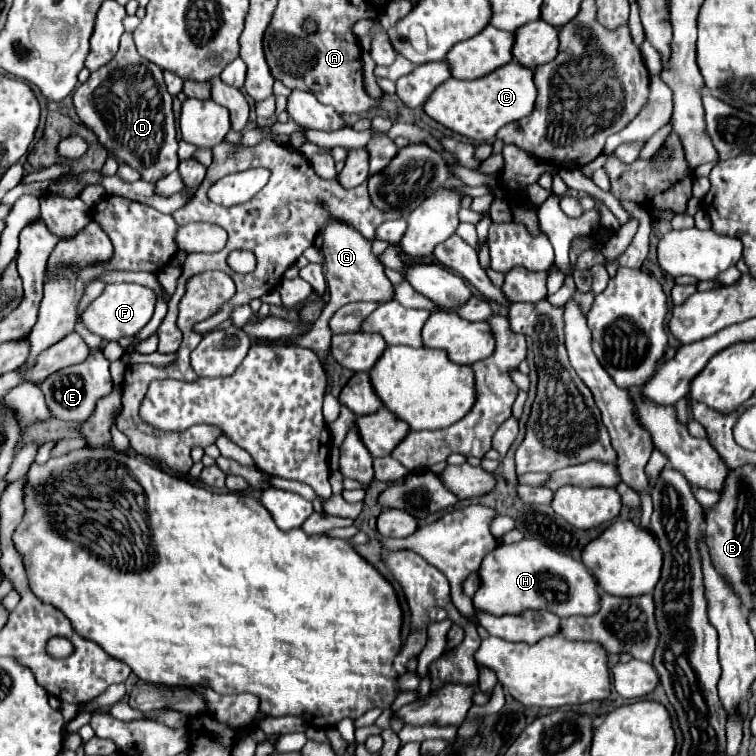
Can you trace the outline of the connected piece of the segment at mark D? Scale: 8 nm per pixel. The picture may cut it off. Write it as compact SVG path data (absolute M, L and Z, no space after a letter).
M128 32L122 34L118 54L108 64L104 64L100 70L92 72L90 78L76 88L72 100L74 100L74 108L76 108L76 114L82 120L82 124L86 124L90 130L94 130L94 134L98 136L102 146L118 162L124 162L130 168L138 170L142 180L156 182L178 168L178 154L176 154L178 140L176 140L176 118L172 112L172 96L168 94L168 90L164 86L162 70L136 52L136 46L134 46L134 42L130 42Z

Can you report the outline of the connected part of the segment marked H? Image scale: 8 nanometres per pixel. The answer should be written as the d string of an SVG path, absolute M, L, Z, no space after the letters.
M538 540L498 544L486 554L480 570L480 588L474 594L474 608L492 616L520 614L524 610L548 610L560 618L594 614L600 590L586 566L574 558L558 554Z

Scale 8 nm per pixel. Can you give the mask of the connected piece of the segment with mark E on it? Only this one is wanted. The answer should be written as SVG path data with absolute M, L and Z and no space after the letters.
M96 350L84 362L62 368L44 382L40 382L40 390L46 396L46 404L52 412L52 418L66 422L82 422L84 418L88 418L96 406L96 400L102 398L104 394L110 394L112 390L112 378L108 366L110 362L104 358L104 354Z

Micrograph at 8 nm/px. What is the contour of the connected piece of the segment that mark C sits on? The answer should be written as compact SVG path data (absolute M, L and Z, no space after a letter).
M508 62L478 80L448 78L434 90L434 94L422 104L422 108L432 120L450 128L452 132L462 134L470 140L486 142L492 140L496 132L508 122L528 116L532 112L534 100L536 86L532 80L532 70L518 62Z

